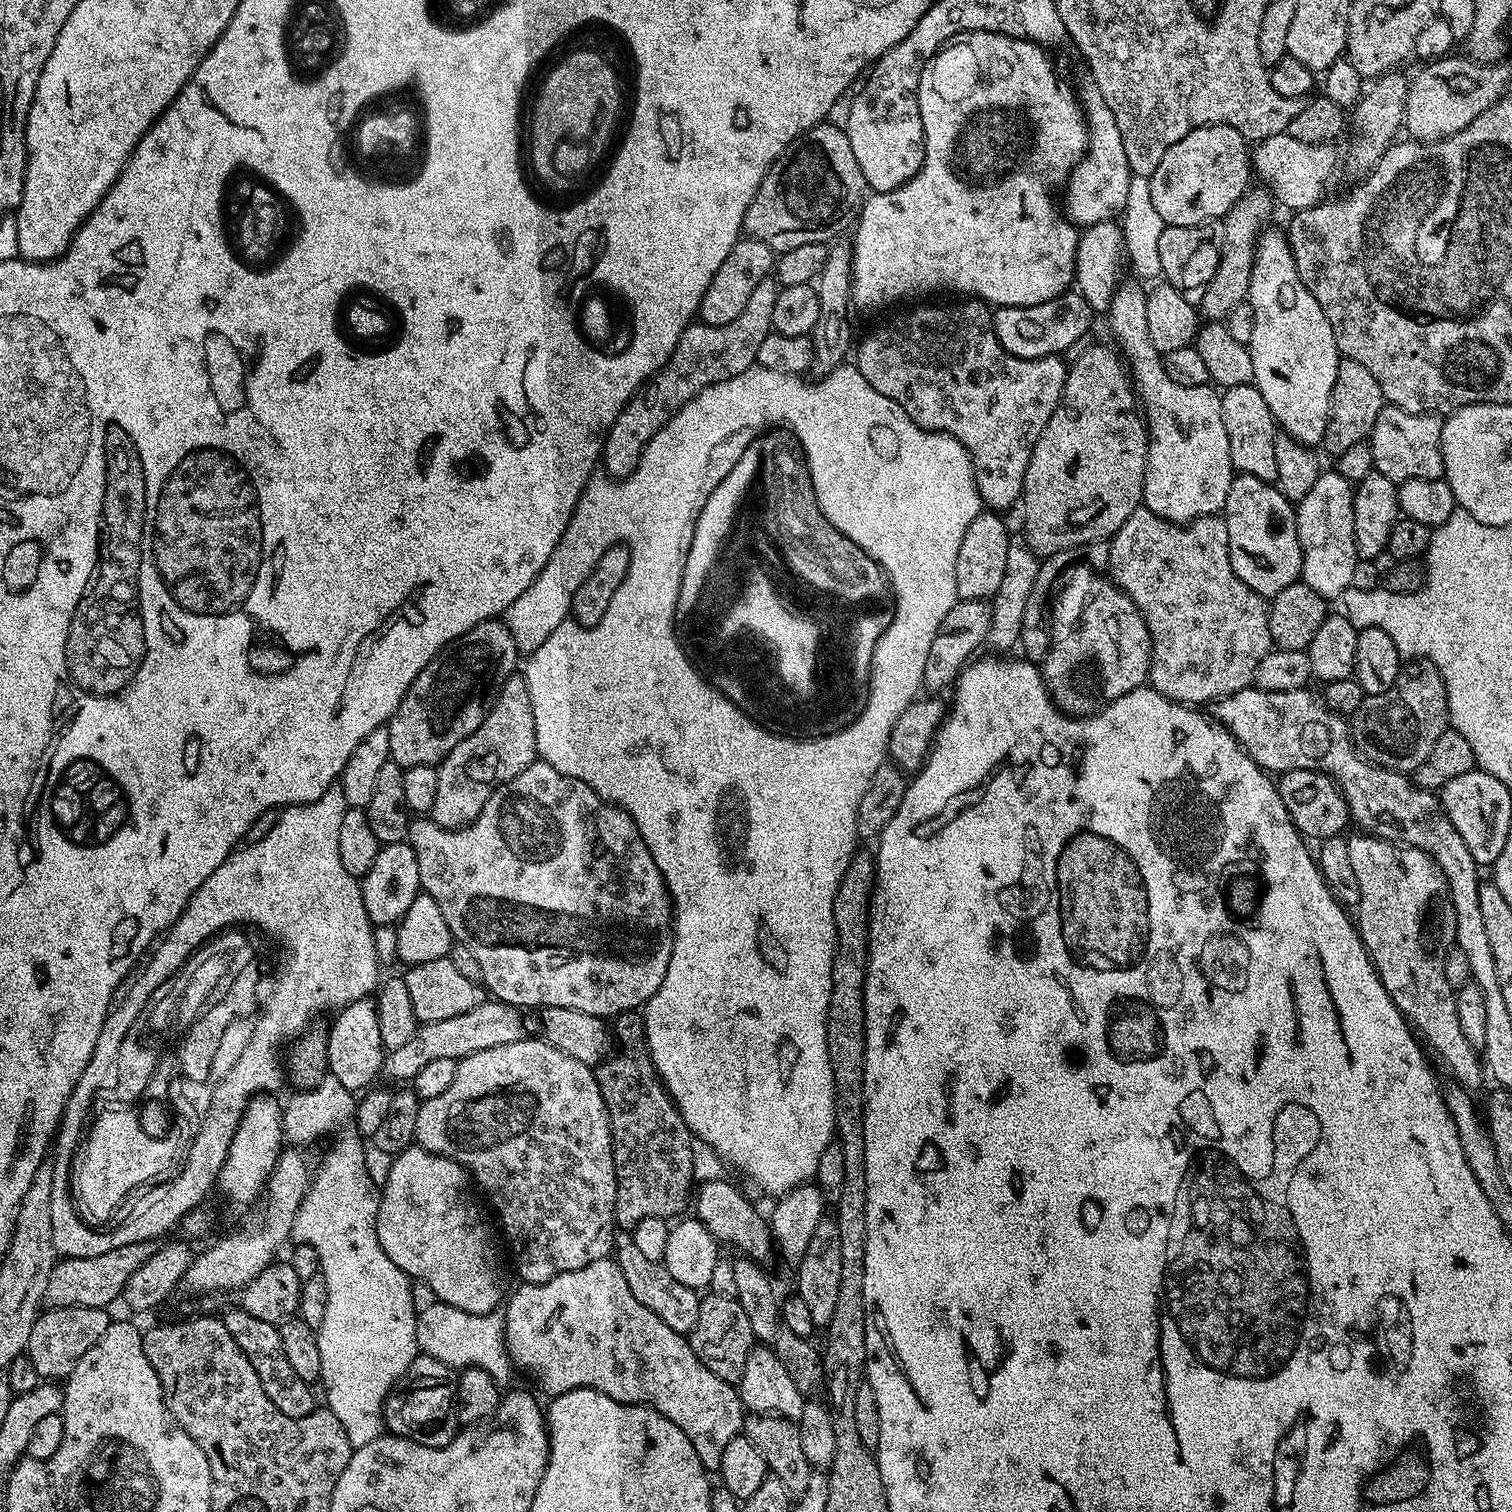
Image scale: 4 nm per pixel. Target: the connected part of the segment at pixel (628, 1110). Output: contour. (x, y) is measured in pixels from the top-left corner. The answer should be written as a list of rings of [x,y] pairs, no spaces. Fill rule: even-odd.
[[[620,1072],[598,1086],[608,1111],[612,1154],[616,1167],[616,1222],[635,1225],[643,1216],[672,1218],[680,1208],[680,1195],[692,1176],[694,1137],[681,1118],[676,1103],[657,1078],[622,1080]]]

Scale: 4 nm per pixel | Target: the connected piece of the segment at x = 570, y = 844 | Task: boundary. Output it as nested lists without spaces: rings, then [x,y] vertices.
[[[531,764],[526,766],[526,770],[522,770],[522,774],[518,774],[518,778],[510,778],[510,782],[506,782],[501,788],[496,788],[494,794],[490,794],[490,802],[486,802],[482,814],[478,814],[473,824],[466,828],[449,830],[437,828],[427,819],[416,818],[409,823],[407,842],[417,854],[421,889],[432,896],[434,902],[438,902],[455,943],[466,946],[466,950],[470,950],[470,954],[478,958],[482,966],[483,987],[491,995],[493,992],[496,995],[493,997],[499,1003],[510,1004],[516,1010],[569,1008],[571,1012],[579,1012],[581,1017],[593,1018],[597,1013],[639,1009],[648,1003],[648,999],[662,984],[666,960],[663,955],[659,956],[656,953],[656,932],[652,929],[652,911],[655,910],[656,904],[666,900],[660,871],[656,869],[652,855],[640,839],[632,817],[615,806],[605,807],[596,792],[584,782],[558,774],[549,764]]]

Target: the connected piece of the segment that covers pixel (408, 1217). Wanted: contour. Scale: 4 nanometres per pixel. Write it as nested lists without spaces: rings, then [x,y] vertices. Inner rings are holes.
[[[419,1146],[407,1148],[395,1157],[389,1177],[382,1185],[376,1229],[378,1242],[382,1242],[382,1250],[386,1250],[390,1262],[413,1281],[428,1284],[439,1303],[482,1316],[500,1306],[500,1299],[501,1302],[505,1299],[504,1288],[500,1285],[500,1264],[496,1261],[484,1216],[474,1201],[468,1200],[464,1204],[464,1179],[464,1169],[452,1160],[435,1156]]]

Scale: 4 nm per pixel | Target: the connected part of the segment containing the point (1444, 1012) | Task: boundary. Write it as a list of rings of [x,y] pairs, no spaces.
[[[1377,834],[1349,835],[1347,842],[1350,863],[1354,869],[1354,878],[1358,878],[1360,891],[1360,906],[1355,909],[1354,916],[1358,921],[1360,940],[1380,974],[1380,981],[1386,986],[1398,1011],[1422,1040],[1424,1035],[1423,1043],[1440,1055],[1441,1062],[1452,1071],[1457,1082],[1468,1088],[1478,1087],[1480,1072],[1482,1076],[1482,1060],[1477,1049],[1462,1032],[1456,1013],[1457,989],[1452,988],[1446,980],[1446,958],[1458,940],[1458,913],[1456,905],[1452,903],[1452,890],[1443,867],[1432,857],[1432,853],[1393,842]]]

